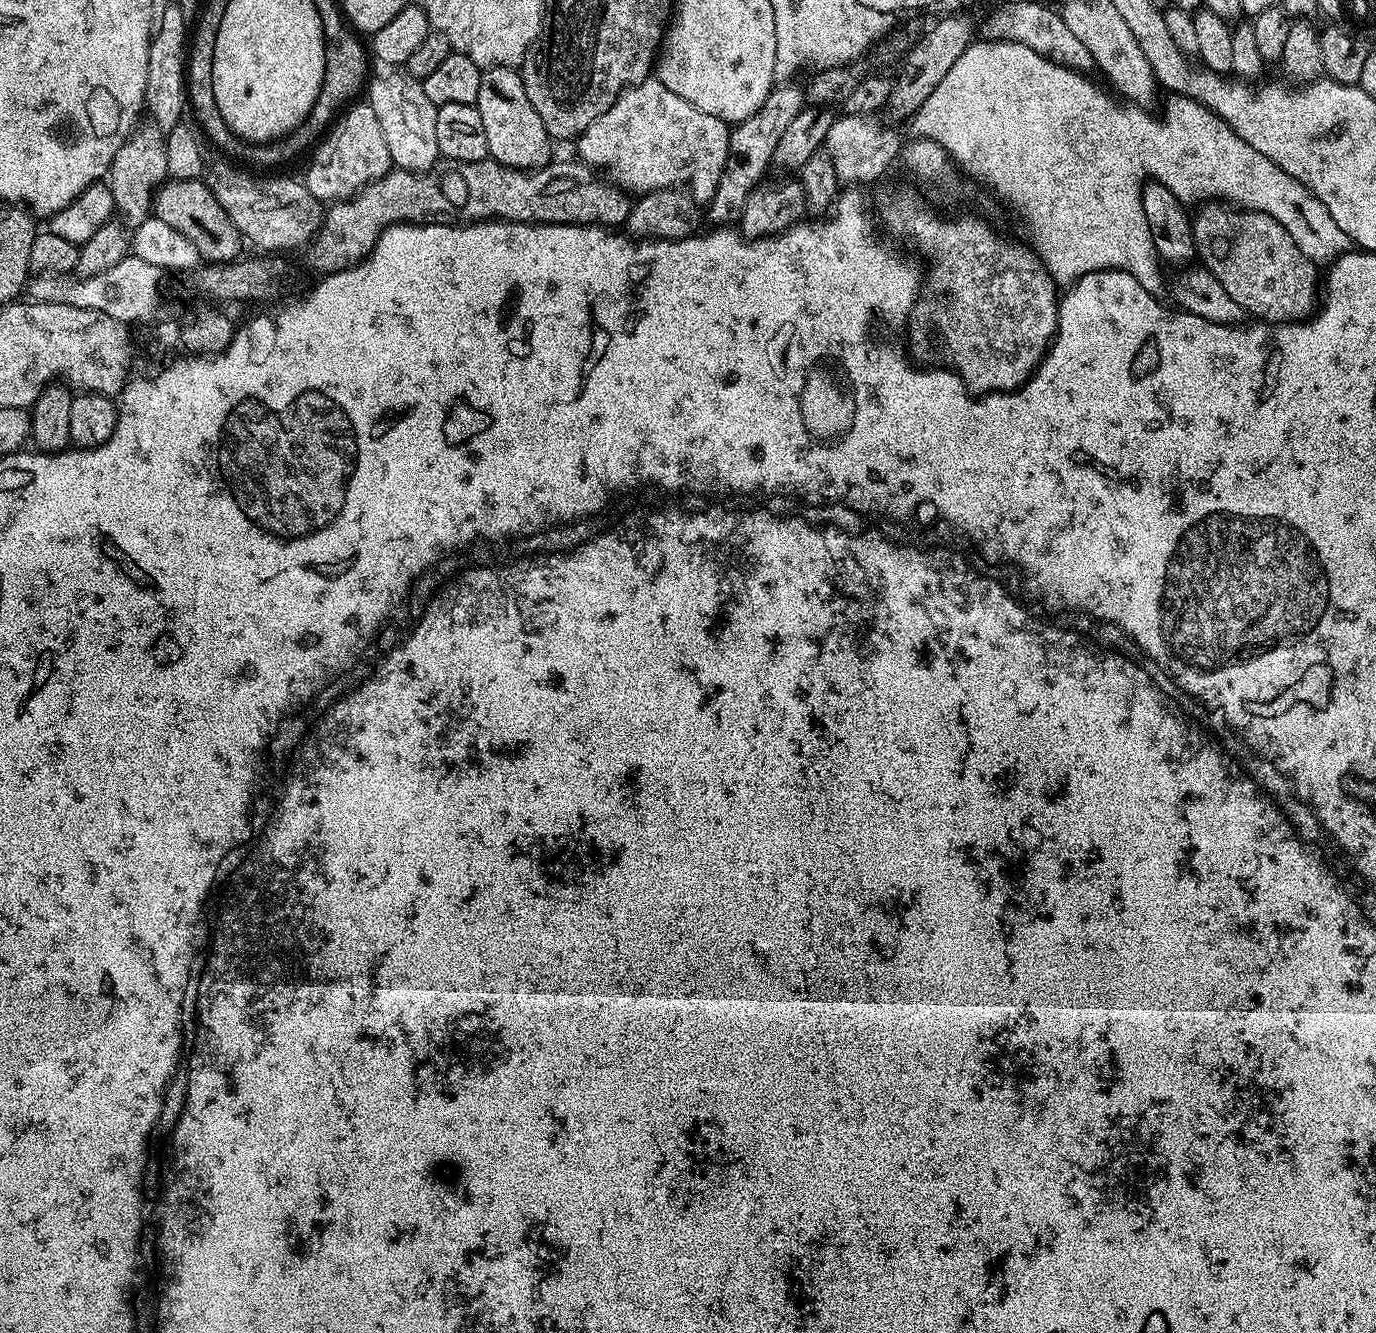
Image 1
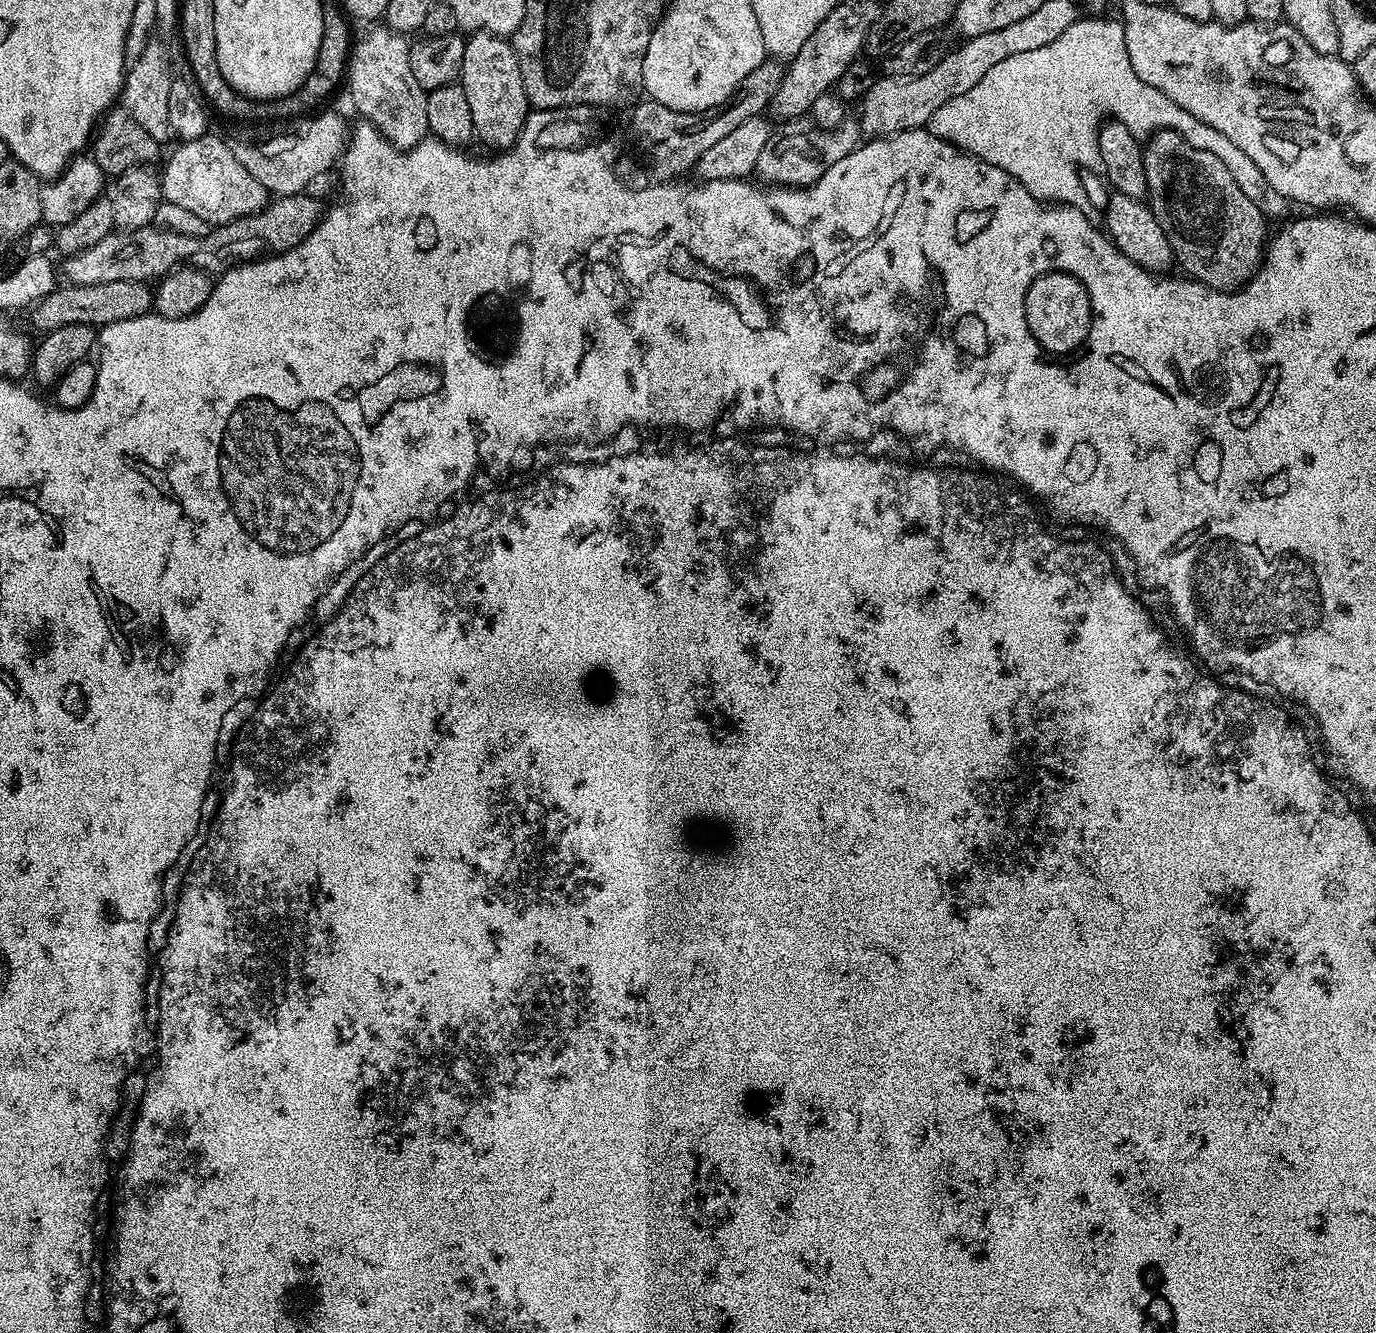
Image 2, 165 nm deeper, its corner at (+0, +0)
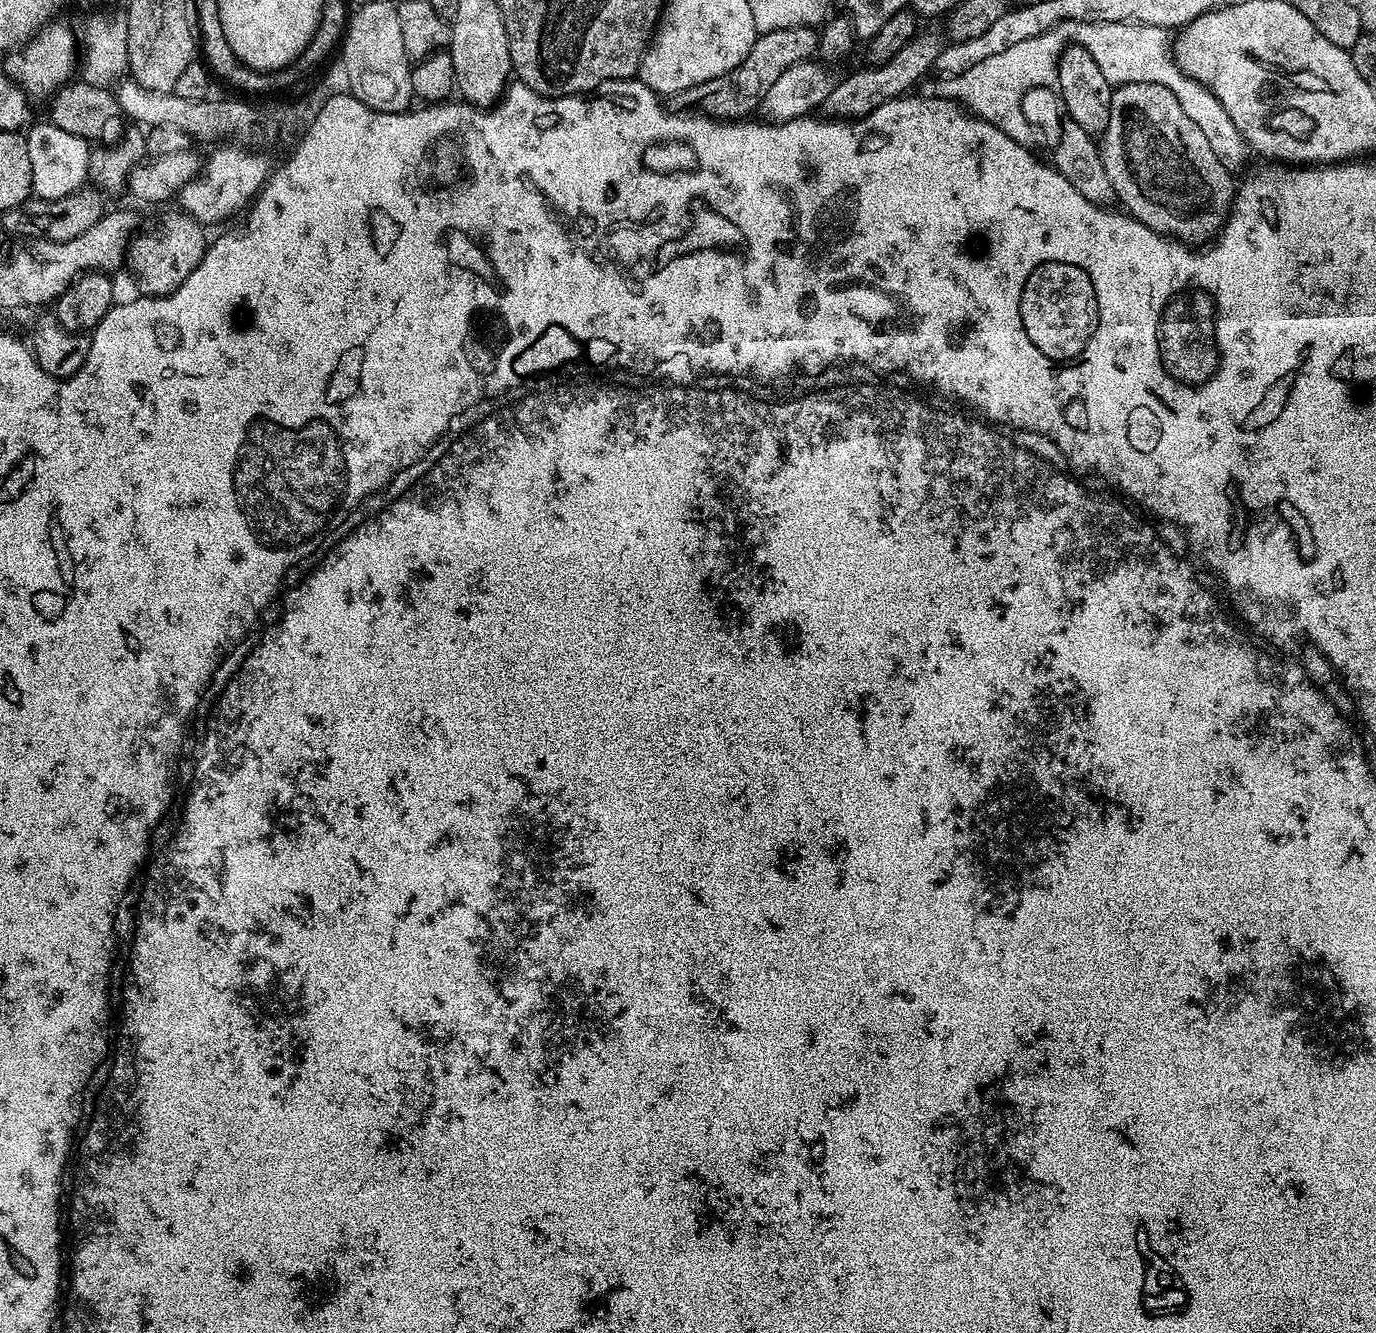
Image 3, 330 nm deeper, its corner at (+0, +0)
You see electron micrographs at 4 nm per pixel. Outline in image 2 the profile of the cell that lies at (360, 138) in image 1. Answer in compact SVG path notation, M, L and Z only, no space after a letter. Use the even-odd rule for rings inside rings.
M319 112L311 117L312 128L308 128L308 136L304 136L304 140L296 140L288 152L276 152L276 156L264 156L264 160L252 160L252 156L244 156L241 161L273 197L301 195L311 180L318 179L331 168L333 171L343 157L350 139L350 124L336 112Z

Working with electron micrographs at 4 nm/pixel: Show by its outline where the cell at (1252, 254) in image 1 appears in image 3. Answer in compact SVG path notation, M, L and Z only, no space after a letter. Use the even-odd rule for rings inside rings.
M1155 82L1119 85L1110 98L1110 122L1106 122L1098 143L1110 186L1114 186L1116 200L1125 204L1127 215L1160 235L1171 236L1189 246L1211 241L1223 228L1236 198L1237 181L1232 181L1233 173L1220 161L1206 134L1202 134L1202 129L1187 116L1182 102L1178 102L1166 86L1158 86Z

